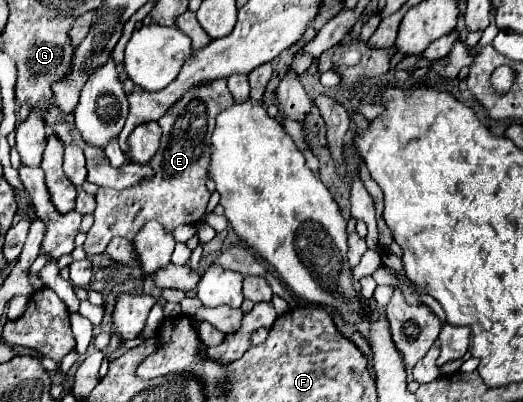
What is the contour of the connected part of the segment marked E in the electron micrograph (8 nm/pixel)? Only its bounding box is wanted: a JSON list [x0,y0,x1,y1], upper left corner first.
[82,80,234,258]

